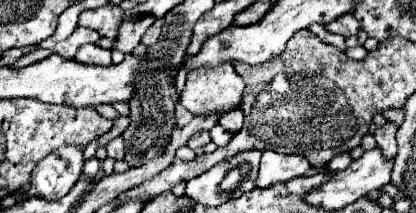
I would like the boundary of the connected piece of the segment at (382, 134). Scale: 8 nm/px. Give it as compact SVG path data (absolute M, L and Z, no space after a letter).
M384 124L376 130L374 138L378 142L378 148L382 150L382 156L384 158L394 158L396 156L396 126L394 124Z

